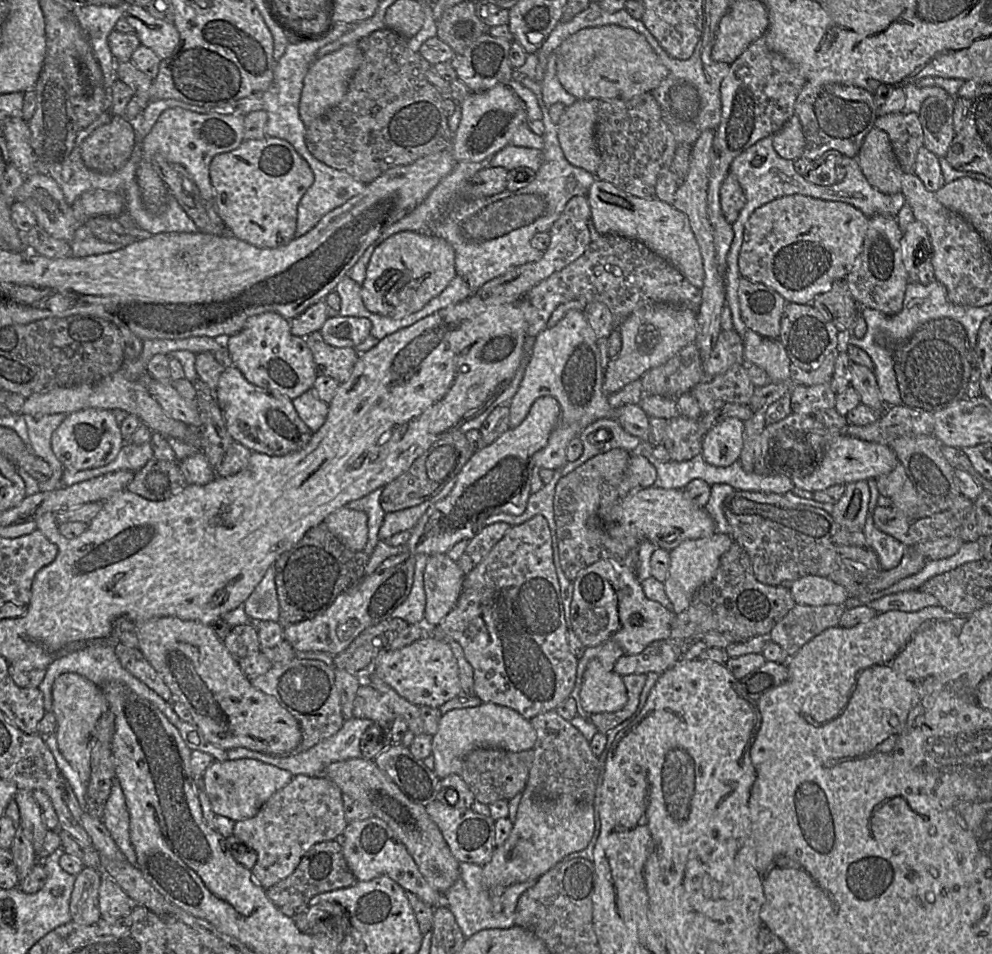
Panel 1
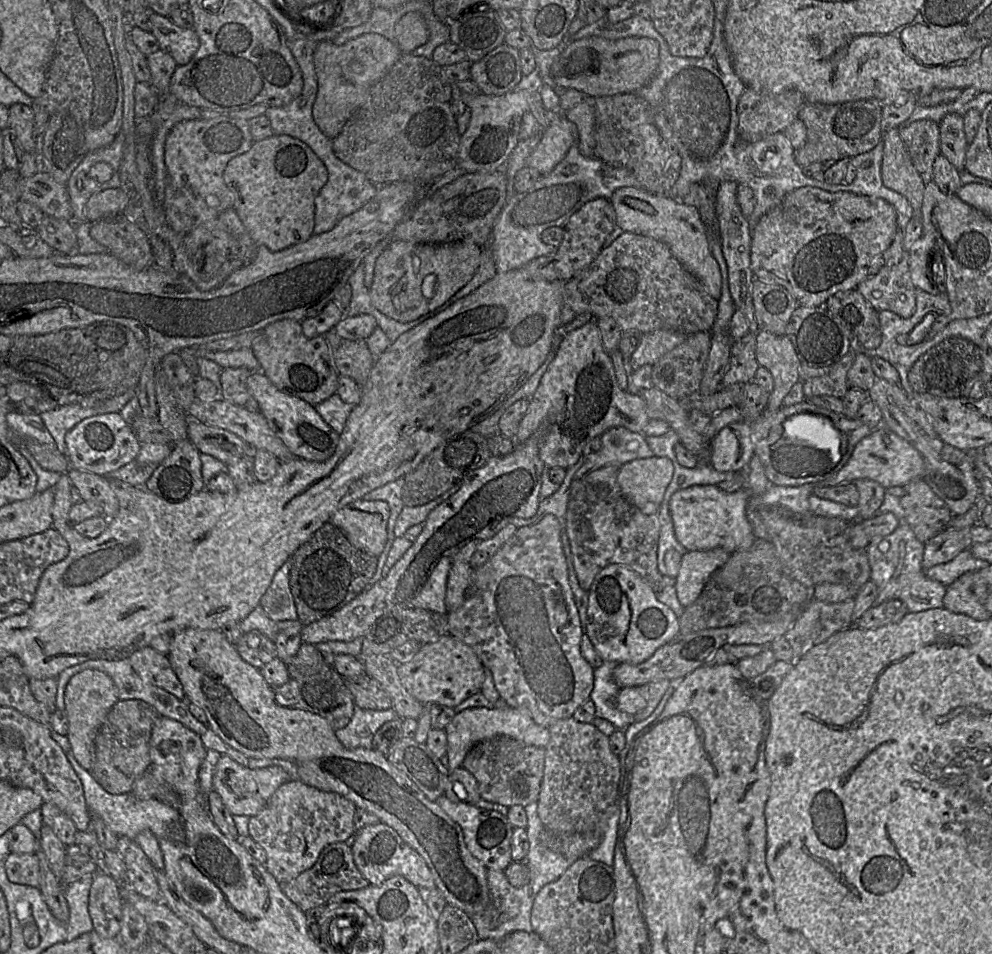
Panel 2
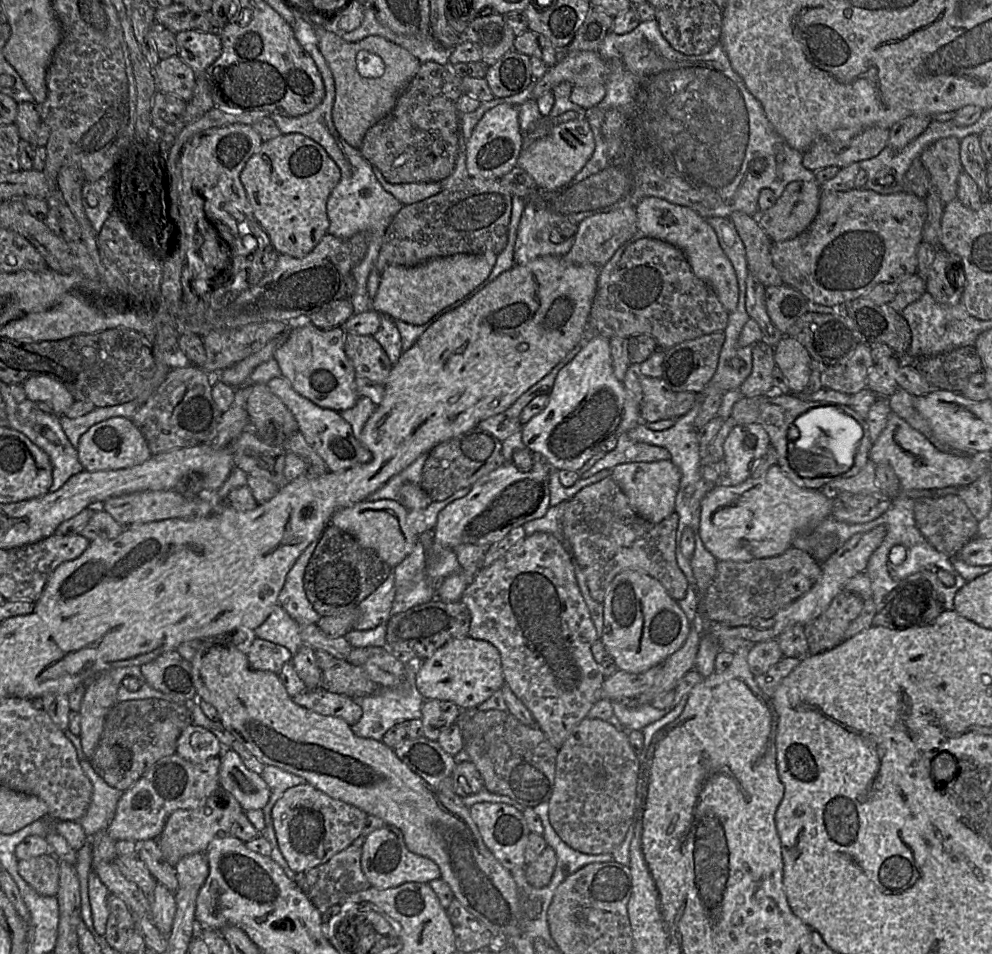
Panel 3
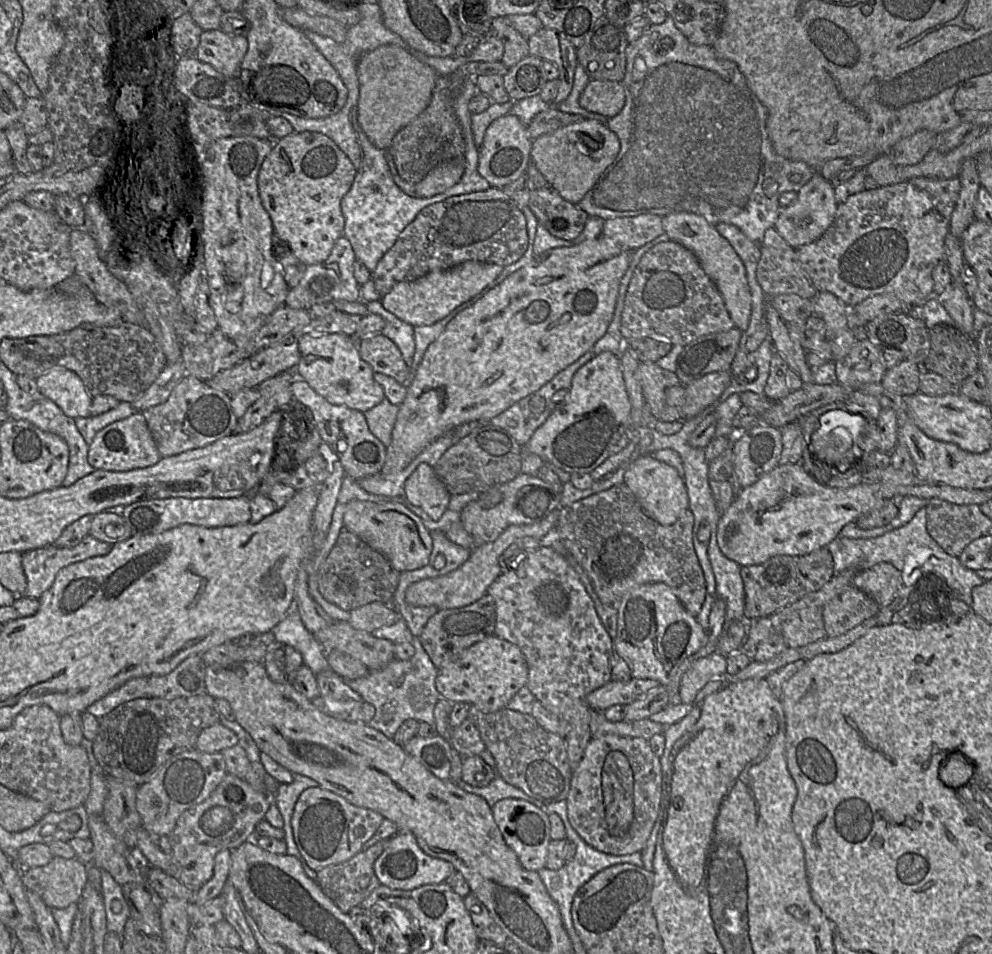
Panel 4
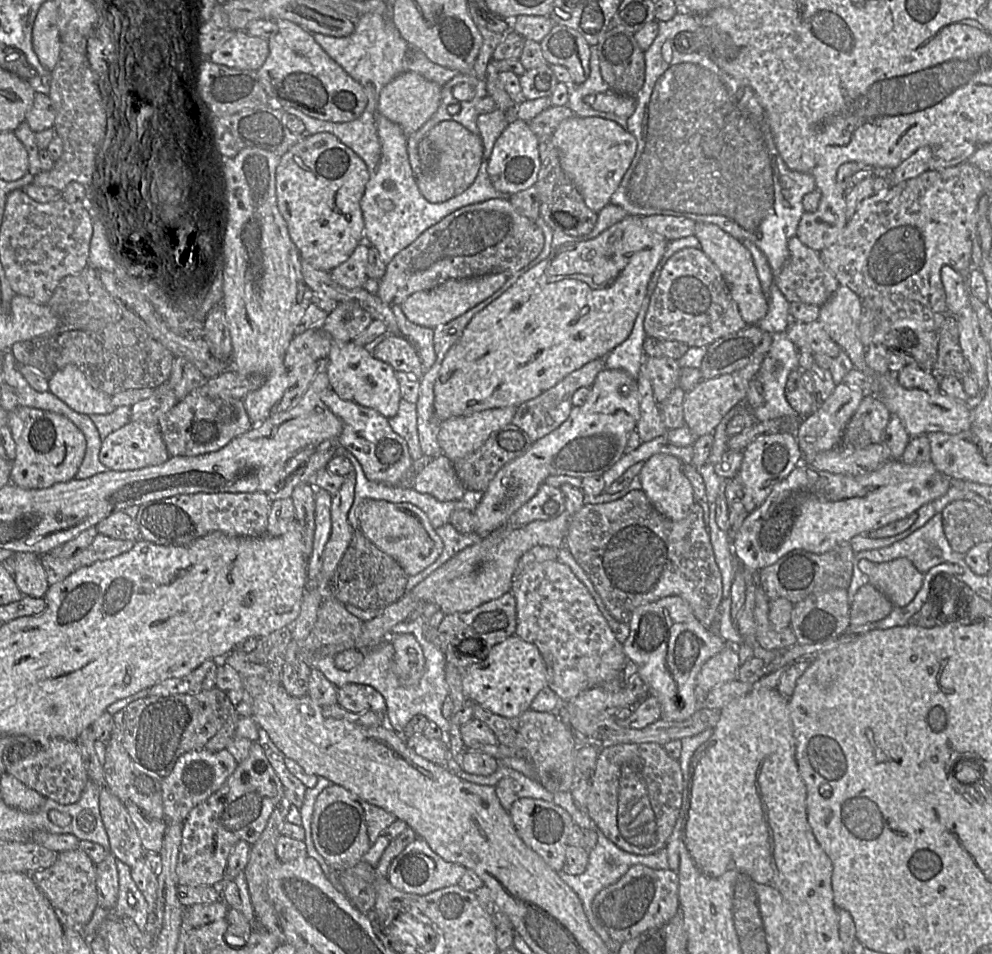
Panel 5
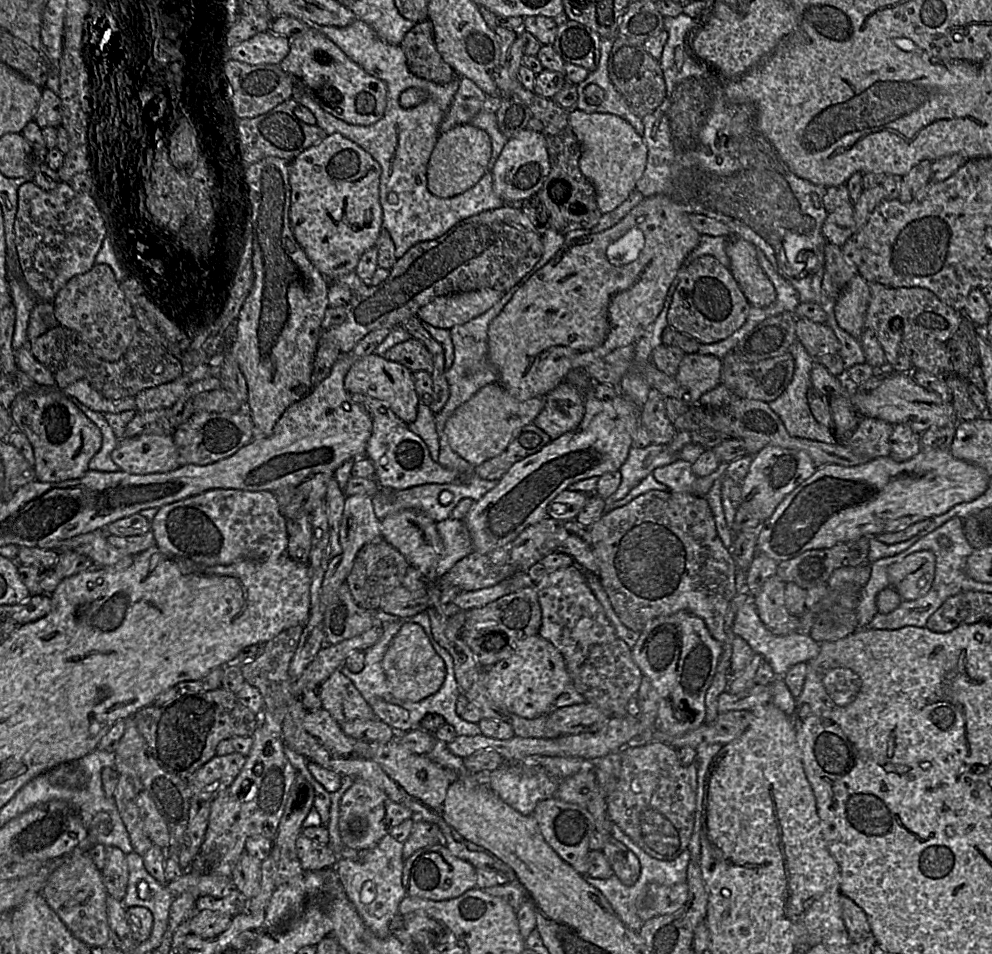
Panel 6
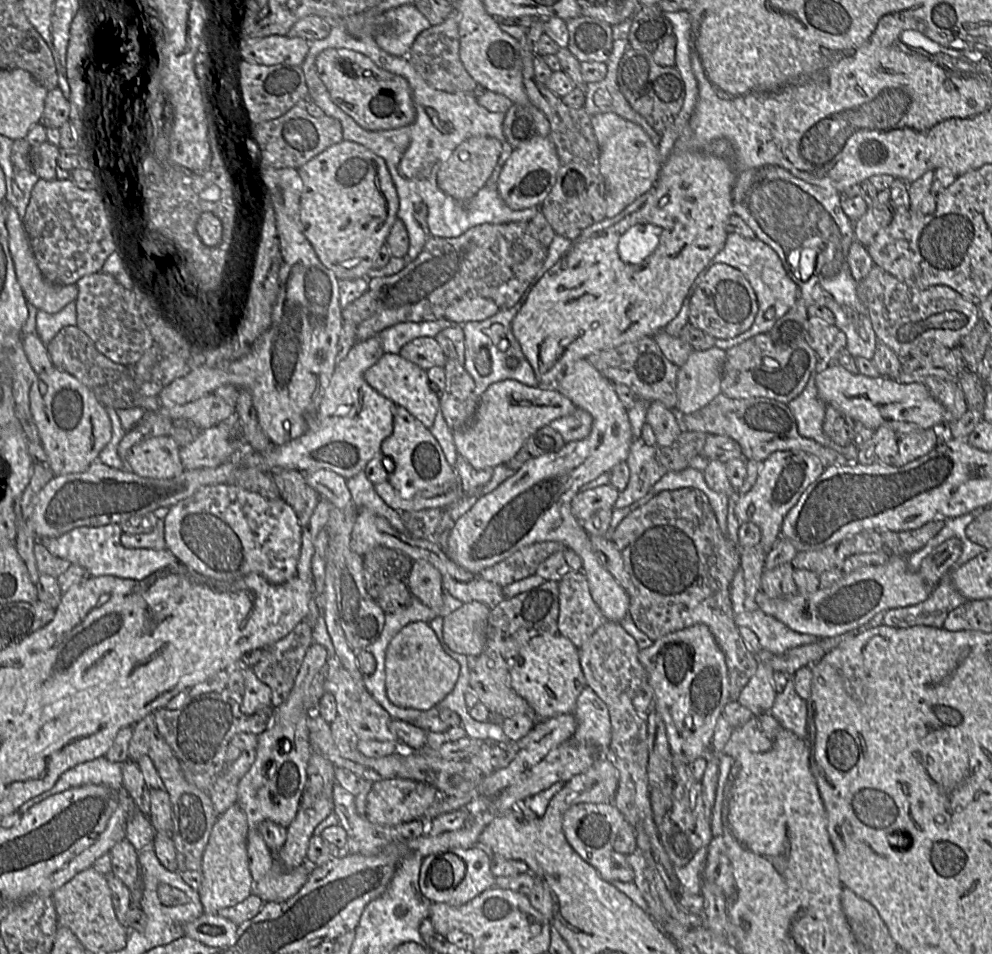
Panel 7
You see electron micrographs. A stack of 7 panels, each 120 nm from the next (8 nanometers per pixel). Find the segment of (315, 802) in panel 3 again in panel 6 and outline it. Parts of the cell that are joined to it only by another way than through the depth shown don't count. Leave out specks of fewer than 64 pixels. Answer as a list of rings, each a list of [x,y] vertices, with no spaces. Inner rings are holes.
[[[363,780],[354,781],[340,800],[338,830],[344,847],[362,851],[375,847],[392,828],[414,815],[406,806],[391,800],[381,789]]]

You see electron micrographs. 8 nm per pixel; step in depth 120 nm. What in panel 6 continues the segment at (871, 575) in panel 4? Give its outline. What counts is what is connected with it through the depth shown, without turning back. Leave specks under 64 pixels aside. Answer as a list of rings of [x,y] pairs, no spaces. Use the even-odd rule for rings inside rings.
[[[931,551],[914,552],[902,561],[887,567],[889,584],[902,600],[916,600],[924,596],[934,580],[936,558]]]

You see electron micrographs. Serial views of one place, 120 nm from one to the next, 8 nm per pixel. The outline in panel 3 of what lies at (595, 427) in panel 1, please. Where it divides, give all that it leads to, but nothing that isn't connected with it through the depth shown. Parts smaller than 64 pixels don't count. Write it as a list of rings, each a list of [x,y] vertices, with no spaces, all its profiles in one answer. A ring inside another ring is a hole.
[[[623,433],[617,438],[616,447],[584,472],[580,478],[588,478],[602,470],[612,470],[621,464],[663,460],[671,460],[671,454],[668,450],[635,441],[629,437],[628,433]]]

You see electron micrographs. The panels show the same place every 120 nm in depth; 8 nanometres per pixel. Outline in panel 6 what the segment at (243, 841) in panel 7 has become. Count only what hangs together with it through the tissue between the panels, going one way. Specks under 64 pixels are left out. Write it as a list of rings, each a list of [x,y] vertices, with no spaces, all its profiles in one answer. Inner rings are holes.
[[[189,868],[176,880],[167,882],[166,888],[175,898],[170,907],[169,926],[171,934],[179,923],[186,918],[189,922],[197,909],[196,900],[201,896],[224,897],[234,888],[231,876],[217,873],[200,872],[198,868]]]

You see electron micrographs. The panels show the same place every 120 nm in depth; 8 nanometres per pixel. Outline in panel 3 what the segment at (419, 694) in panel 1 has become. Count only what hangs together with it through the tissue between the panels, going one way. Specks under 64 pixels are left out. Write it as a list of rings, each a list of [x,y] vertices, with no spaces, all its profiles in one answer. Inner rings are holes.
[[[454,639],[425,660],[418,660],[415,685],[426,700],[451,701],[462,709],[477,707],[499,691],[505,680],[499,651],[485,640]]]

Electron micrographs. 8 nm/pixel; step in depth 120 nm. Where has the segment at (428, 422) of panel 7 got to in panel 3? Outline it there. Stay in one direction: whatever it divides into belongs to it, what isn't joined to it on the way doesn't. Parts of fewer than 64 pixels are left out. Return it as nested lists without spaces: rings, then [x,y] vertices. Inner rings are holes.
[[[311,323],[302,326],[290,327],[286,338],[274,353],[279,365],[281,376],[289,380],[293,389],[301,396],[309,399],[321,408],[334,411],[343,411],[352,408],[361,396],[358,394],[355,384],[355,369],[344,351],[345,331],[342,327],[331,329],[318,329]]]

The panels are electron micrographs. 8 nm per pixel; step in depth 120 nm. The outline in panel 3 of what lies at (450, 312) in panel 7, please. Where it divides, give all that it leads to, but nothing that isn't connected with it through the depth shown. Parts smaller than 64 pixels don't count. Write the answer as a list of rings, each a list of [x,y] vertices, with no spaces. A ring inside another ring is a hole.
[[[457,254],[428,260],[412,267],[389,266],[380,273],[373,309],[394,320],[424,325],[445,307],[464,298],[490,275],[497,255]]]

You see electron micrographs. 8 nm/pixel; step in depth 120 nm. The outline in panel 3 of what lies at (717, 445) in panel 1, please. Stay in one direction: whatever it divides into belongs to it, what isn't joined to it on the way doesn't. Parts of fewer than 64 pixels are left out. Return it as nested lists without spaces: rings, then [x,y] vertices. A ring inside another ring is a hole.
[[[758,422],[736,425],[724,442],[724,461],[728,467],[725,480],[739,485],[750,478],[753,466],[770,449],[768,433]]]

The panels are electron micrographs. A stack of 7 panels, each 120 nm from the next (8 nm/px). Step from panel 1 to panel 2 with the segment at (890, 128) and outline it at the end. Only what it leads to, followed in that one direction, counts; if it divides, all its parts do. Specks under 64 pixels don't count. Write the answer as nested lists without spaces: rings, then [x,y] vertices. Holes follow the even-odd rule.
[[[931,120],[906,122],[898,132],[925,184],[932,183],[934,161],[942,155],[938,124]]]

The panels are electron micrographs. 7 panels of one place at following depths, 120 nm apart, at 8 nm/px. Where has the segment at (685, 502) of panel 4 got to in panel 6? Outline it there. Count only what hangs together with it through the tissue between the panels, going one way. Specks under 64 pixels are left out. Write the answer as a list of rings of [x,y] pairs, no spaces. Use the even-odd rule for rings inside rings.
[[[678,459],[668,465],[653,470],[653,477],[668,487],[669,492],[692,492],[691,486],[697,476],[692,472],[692,464]]]

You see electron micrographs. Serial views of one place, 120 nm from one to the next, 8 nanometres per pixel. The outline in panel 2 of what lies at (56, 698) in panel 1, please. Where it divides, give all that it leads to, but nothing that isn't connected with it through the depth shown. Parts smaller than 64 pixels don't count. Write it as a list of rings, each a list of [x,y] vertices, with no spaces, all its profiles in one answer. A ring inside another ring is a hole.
[[[84,670],[71,677],[64,692],[64,711],[69,730],[67,738],[77,762],[93,774],[95,740],[99,729],[110,709],[119,701],[117,688],[106,673],[99,670]]]

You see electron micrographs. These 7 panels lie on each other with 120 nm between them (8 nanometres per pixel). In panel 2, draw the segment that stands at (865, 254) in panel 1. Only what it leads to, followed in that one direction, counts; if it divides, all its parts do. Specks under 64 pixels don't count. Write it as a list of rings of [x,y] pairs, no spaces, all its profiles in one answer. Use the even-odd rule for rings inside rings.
[[[898,229],[884,253],[884,265],[879,272],[858,284],[856,290],[878,312],[890,311],[903,318],[912,316],[916,307],[916,287],[911,279],[909,254],[904,249],[904,230]]]

